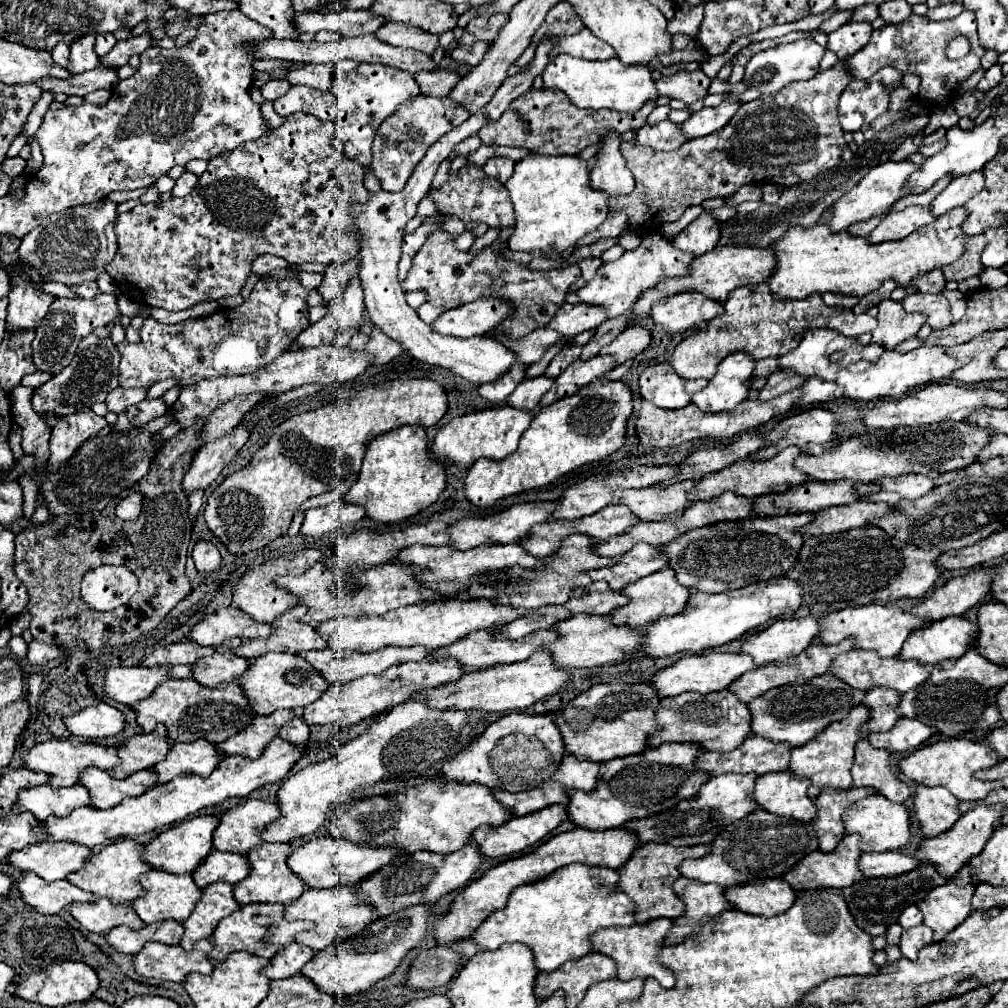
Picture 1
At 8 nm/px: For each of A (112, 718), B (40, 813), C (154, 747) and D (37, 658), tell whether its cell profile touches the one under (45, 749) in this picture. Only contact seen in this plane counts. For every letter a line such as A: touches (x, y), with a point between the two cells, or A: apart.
A: touches (83, 739)
B: touches (61, 786)
C: touches (116, 758)
D: apart

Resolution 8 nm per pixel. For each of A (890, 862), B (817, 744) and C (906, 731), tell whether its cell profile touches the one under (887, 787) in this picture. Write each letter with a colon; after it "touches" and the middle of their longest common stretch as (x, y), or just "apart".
A: apart
B: touches (852, 762)
C: touches (876, 747)

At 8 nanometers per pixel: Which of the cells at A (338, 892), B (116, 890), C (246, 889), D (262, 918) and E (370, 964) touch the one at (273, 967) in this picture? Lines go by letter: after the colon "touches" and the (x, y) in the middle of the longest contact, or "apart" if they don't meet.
A: touches (304, 945)
B: apart
C: apart
D: touches (281, 950)
E: touches (307, 962)

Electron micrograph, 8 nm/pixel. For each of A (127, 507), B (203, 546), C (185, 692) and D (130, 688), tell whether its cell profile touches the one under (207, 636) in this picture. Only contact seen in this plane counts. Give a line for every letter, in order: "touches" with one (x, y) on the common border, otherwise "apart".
A: apart
B: apart
C: apart
D: apart

